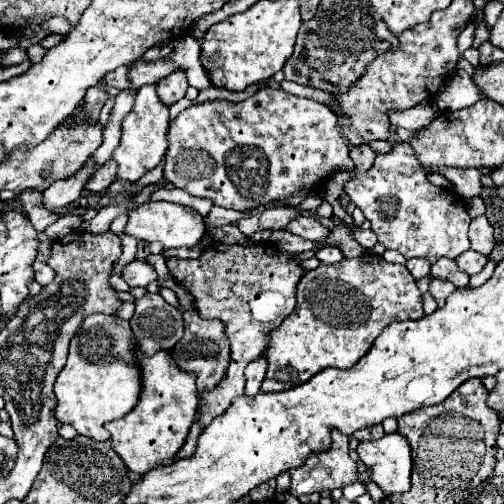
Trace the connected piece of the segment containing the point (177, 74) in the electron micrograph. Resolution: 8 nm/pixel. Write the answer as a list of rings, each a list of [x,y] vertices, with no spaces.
[[[174,71],[172,75],[160,79],[160,83],[156,85],[156,93],[166,107],[180,101],[184,97],[186,89],[188,89],[188,83],[184,79],[184,71]]]

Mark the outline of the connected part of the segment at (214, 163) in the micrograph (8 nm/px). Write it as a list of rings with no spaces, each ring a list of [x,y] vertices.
[[[260,89],[254,97],[242,103],[208,101],[184,109],[170,123],[164,161],[164,179],[172,187],[180,187],[194,197],[208,197],[214,205],[236,211],[250,211],[254,205],[290,197],[304,187],[324,185],[330,171],[336,167],[354,167],[346,139],[336,127],[336,115],[322,103],[284,93],[282,89]]]

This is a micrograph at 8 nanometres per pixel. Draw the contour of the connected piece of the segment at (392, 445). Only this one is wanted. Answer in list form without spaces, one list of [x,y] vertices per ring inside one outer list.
[[[400,433],[384,435],[384,439],[378,441],[362,441],[356,451],[360,461],[366,465],[370,479],[386,497],[410,489],[410,445]]]

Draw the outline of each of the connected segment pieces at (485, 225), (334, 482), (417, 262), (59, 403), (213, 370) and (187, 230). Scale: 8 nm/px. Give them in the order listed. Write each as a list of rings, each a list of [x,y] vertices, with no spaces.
[[[484,215],[472,219],[468,237],[470,237],[470,249],[478,251],[482,255],[490,255],[494,245],[496,245],[494,233],[492,233],[492,225],[488,223],[488,219]]]
[[[332,431],[332,447],[330,451],[324,451],[324,455],[312,455],[308,459],[306,467],[300,467],[300,471],[290,473],[290,493],[294,497],[300,495],[310,495],[310,493],[320,493],[324,489],[342,489],[350,483],[356,481],[356,463],[348,455],[348,437],[342,435],[340,431]]]
[[[418,257],[418,259],[408,259],[406,261],[406,269],[412,273],[414,279],[422,279],[430,273],[430,261]]]
[[[92,315],[84,319],[78,333],[70,341],[68,361],[54,385],[54,417],[94,441],[110,439],[104,423],[120,419],[132,411],[140,395],[140,371],[134,357],[136,345],[128,321],[114,315]]]
[[[196,309],[184,311],[184,337],[176,343],[176,347],[170,351],[174,361],[180,365],[180,369],[196,373],[196,385],[202,393],[204,389],[216,387],[218,381],[222,381],[226,367],[230,363],[230,347],[228,337],[224,335],[224,323],[220,319],[202,319]]]
[[[150,201],[130,211],[124,233],[142,241],[160,241],[164,247],[194,247],[206,233],[206,227],[202,215],[190,207],[166,201]]]

